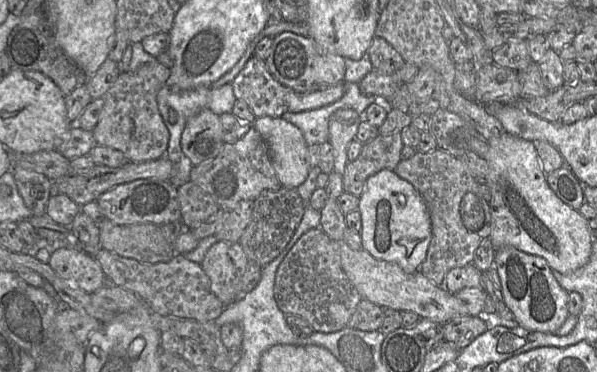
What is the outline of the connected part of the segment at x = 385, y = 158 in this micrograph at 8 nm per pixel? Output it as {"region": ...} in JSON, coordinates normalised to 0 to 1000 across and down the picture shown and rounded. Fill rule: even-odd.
{"region":[[[670,355],[633,363],[608,387],[603,417],[583,435],[575,468],[578,516],[603,527],[615,481],[642,454],[660,457],[677,395]]]}

